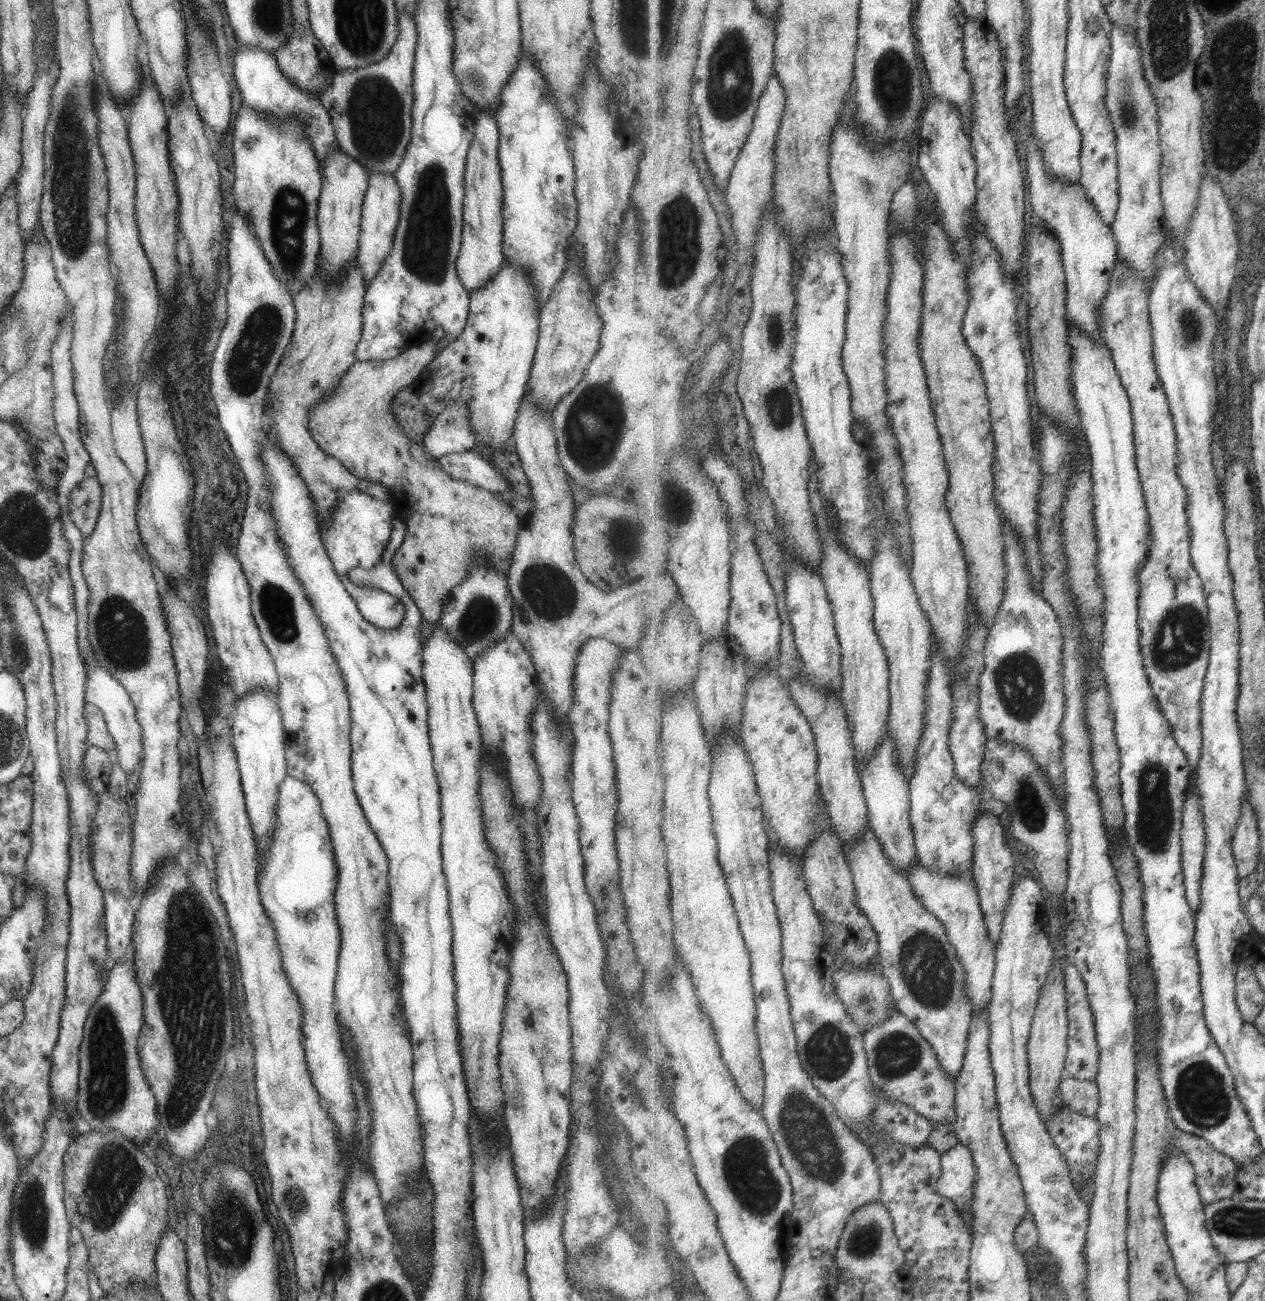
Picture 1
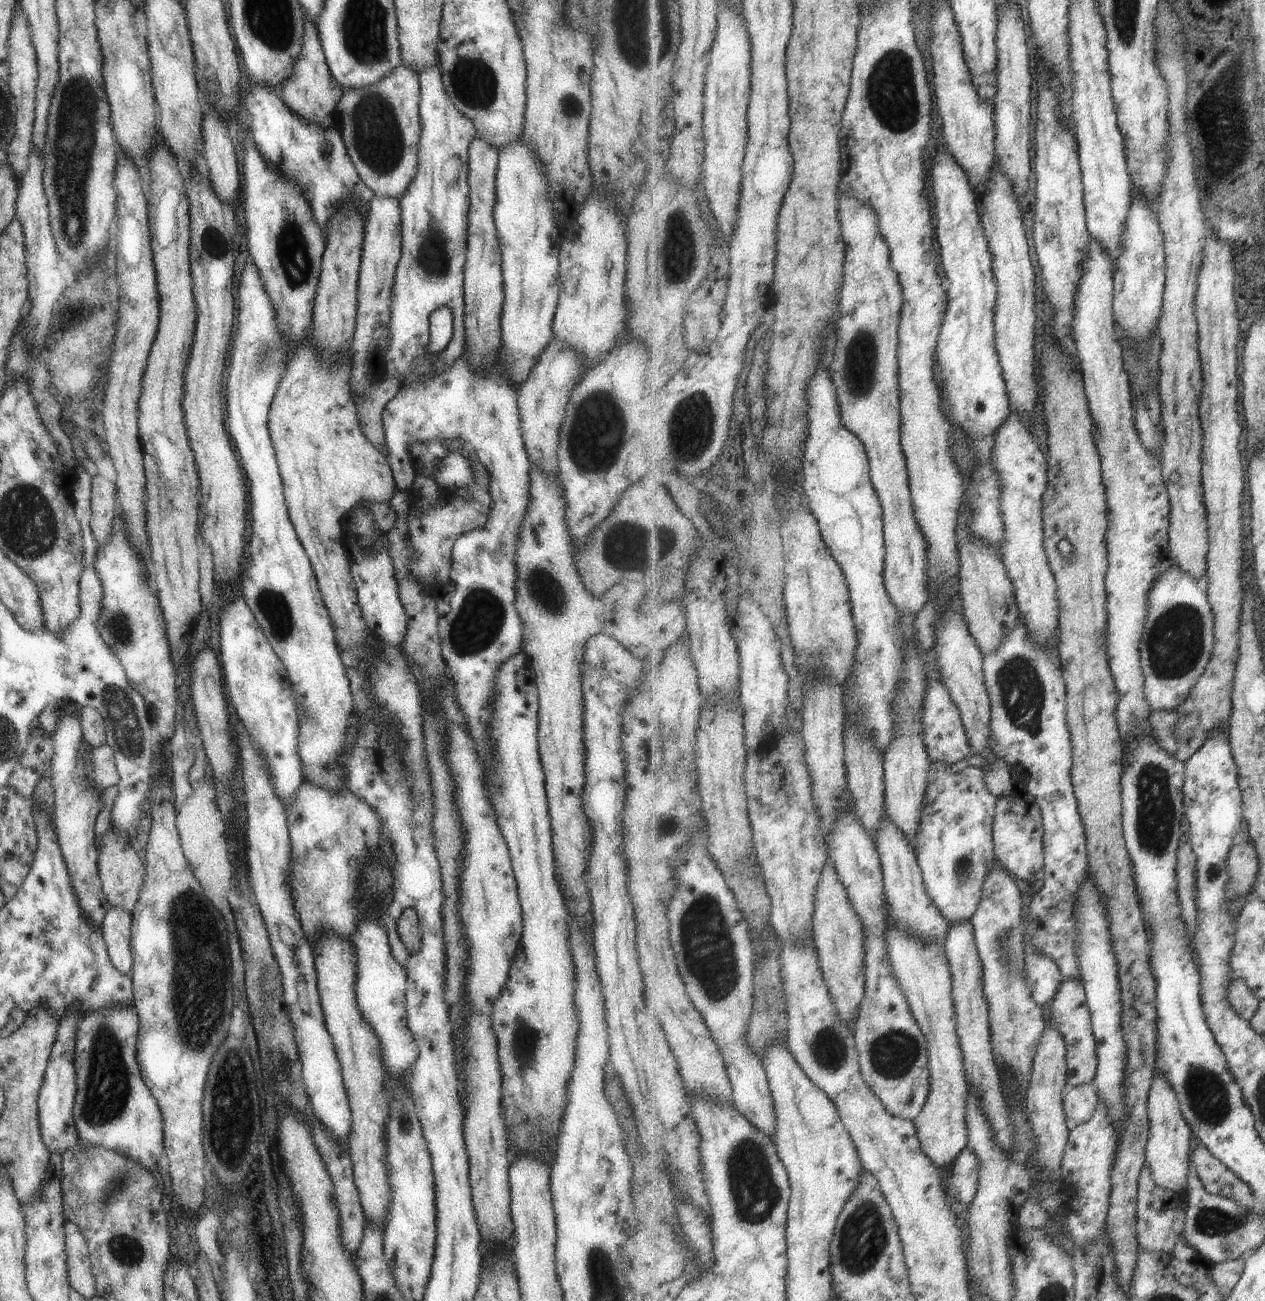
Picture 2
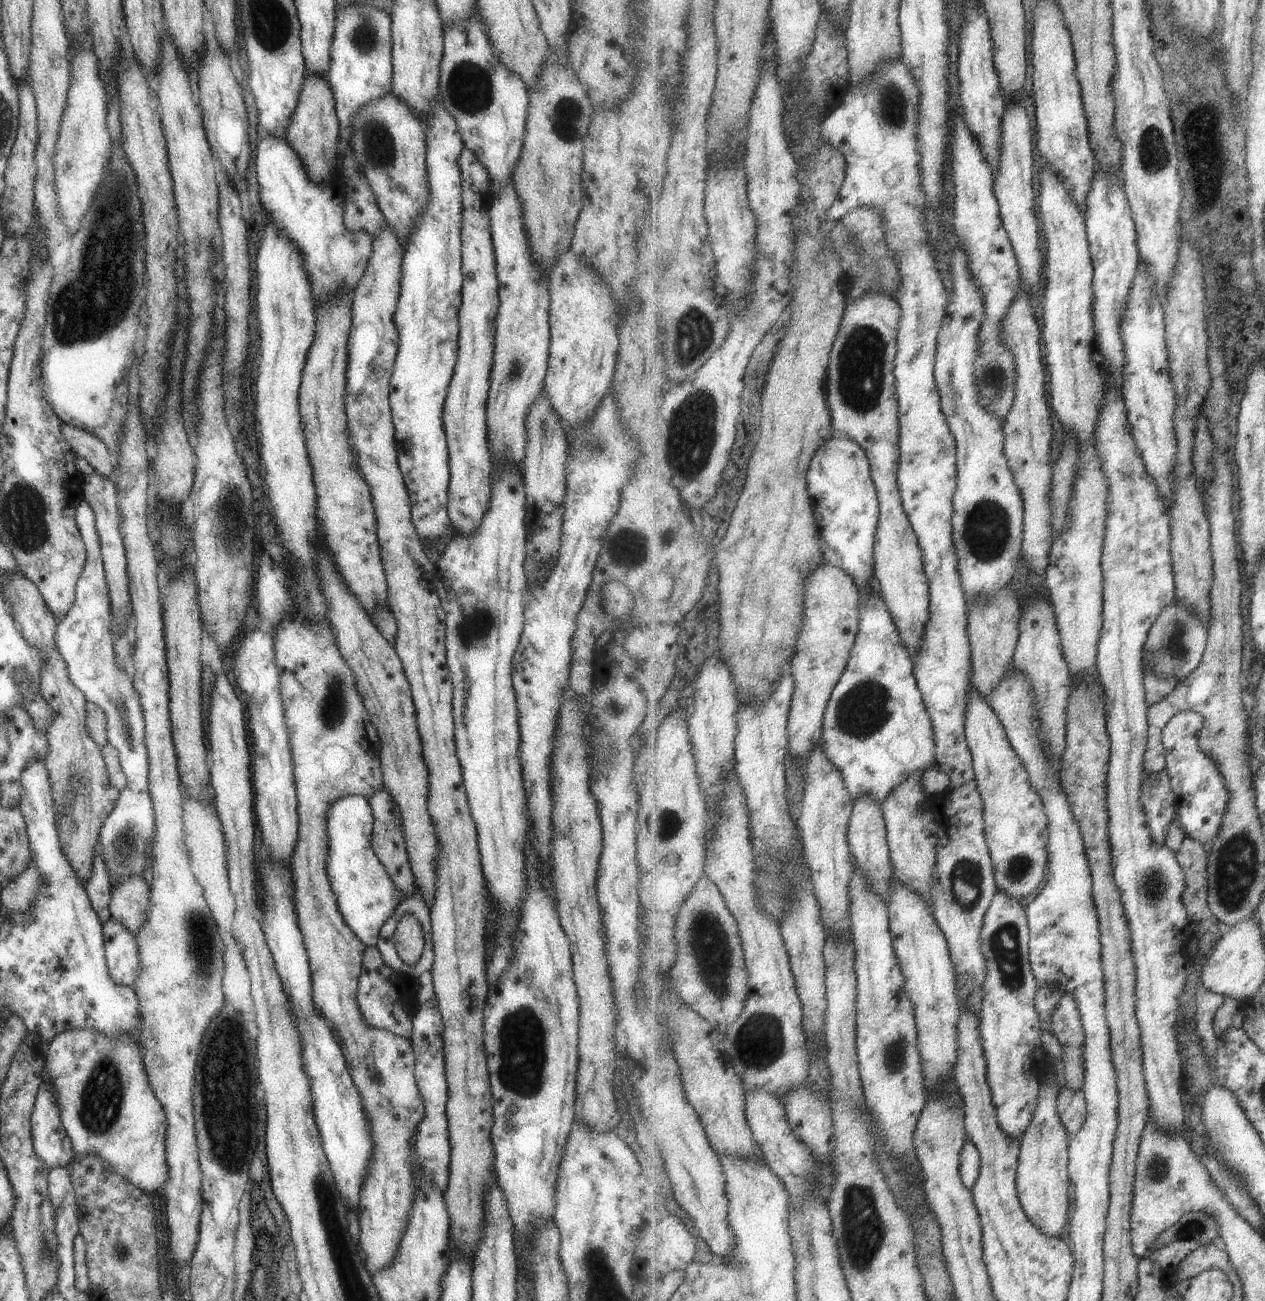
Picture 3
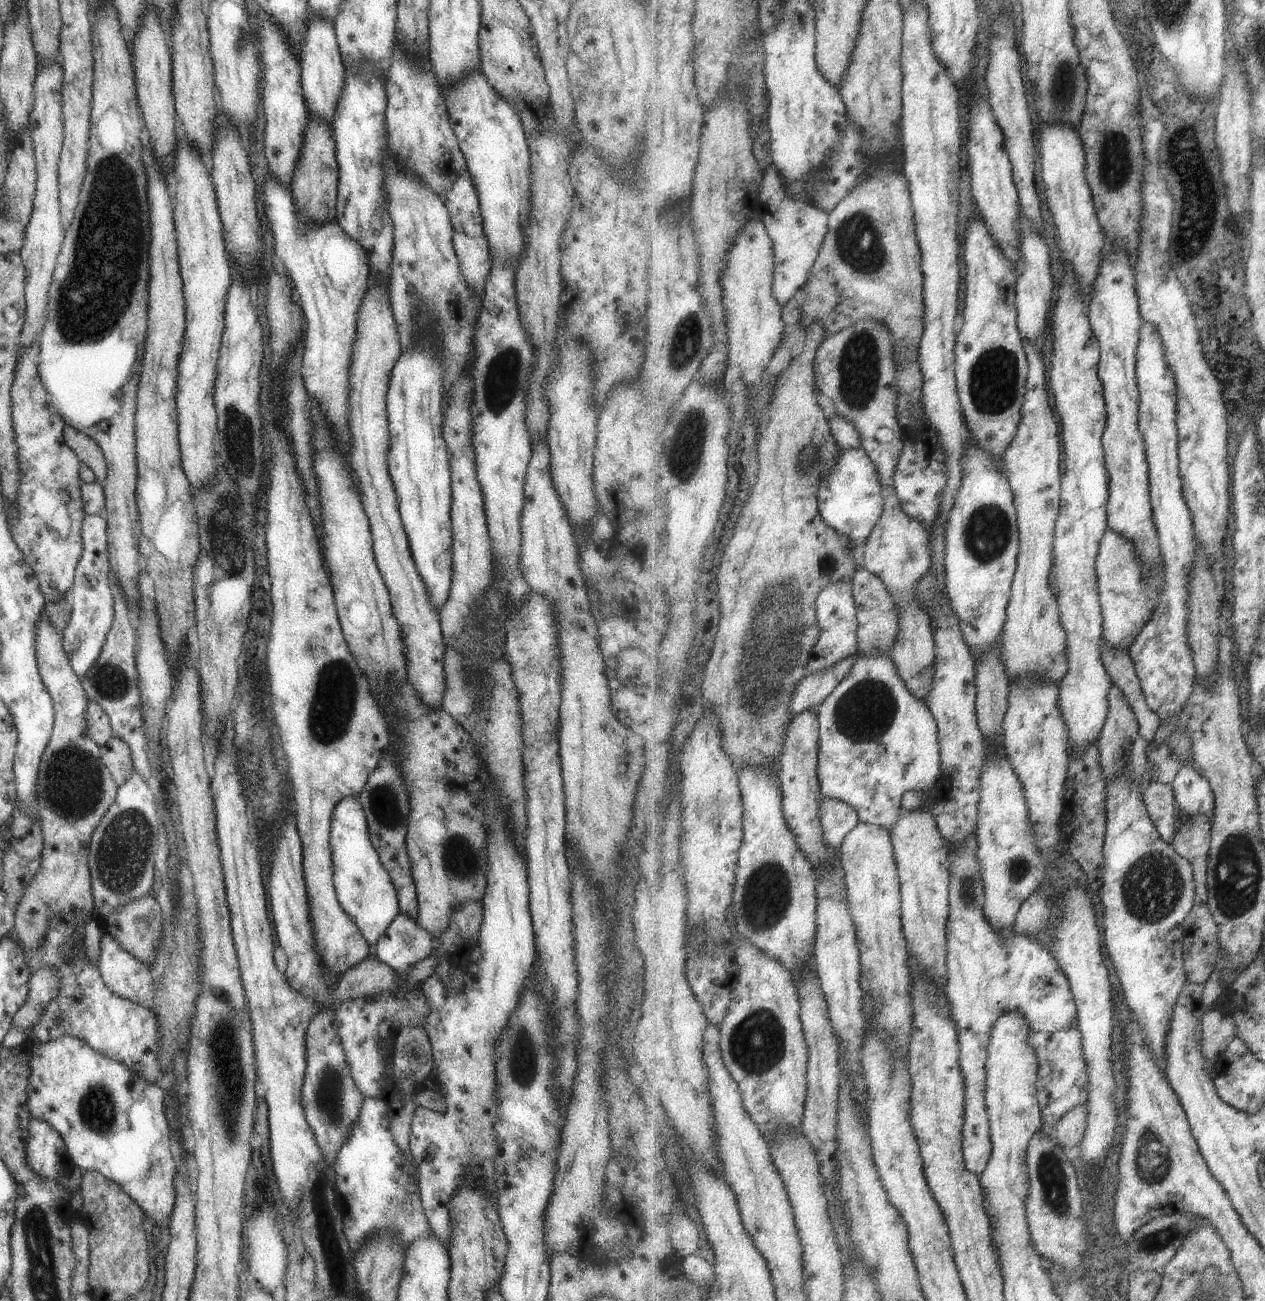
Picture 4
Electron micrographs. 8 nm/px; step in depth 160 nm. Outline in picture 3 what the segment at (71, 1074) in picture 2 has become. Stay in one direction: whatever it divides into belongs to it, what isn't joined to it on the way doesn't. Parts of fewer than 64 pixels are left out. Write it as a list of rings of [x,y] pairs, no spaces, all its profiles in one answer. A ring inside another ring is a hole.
[[[43,1080],[30,1116],[30,1133],[33,1152],[48,1169],[67,1166],[75,1155],[60,1124],[59,1111],[52,1087]]]

